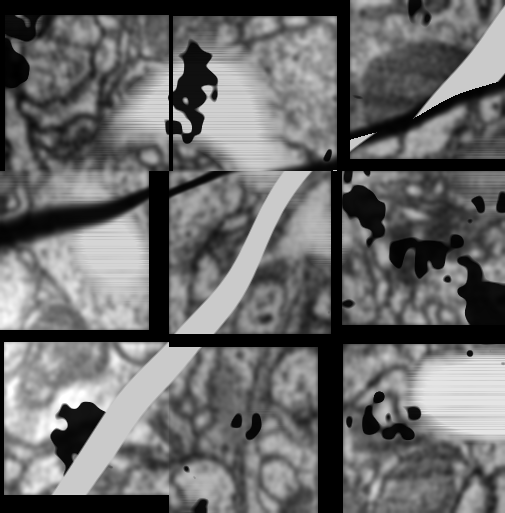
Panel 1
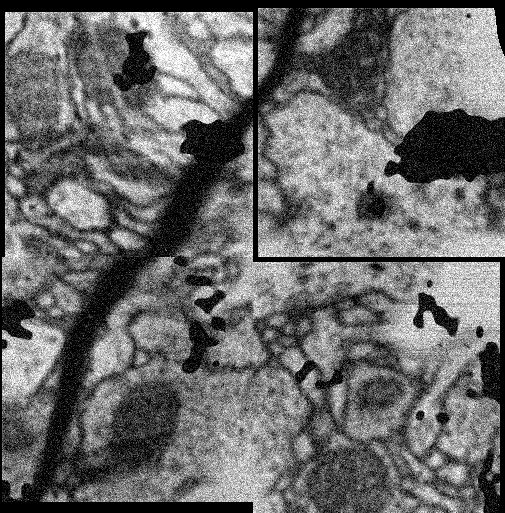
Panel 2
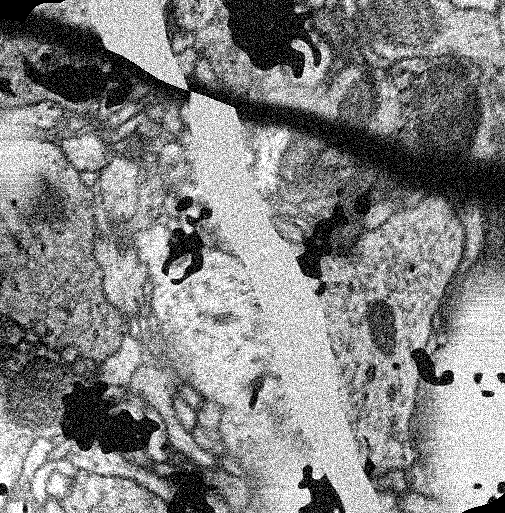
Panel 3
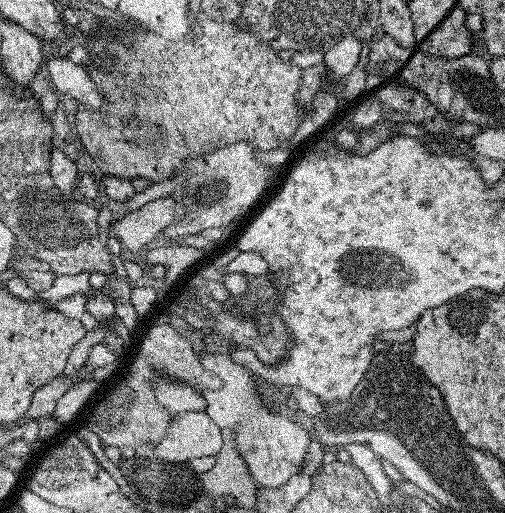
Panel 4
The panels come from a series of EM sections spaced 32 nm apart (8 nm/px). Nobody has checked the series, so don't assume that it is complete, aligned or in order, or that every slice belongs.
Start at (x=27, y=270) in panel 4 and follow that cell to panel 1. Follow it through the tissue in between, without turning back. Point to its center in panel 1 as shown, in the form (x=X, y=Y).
(x=495, y=241)

